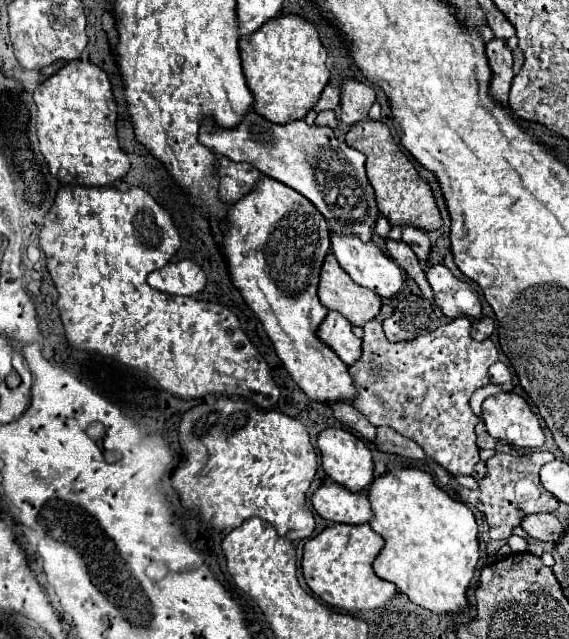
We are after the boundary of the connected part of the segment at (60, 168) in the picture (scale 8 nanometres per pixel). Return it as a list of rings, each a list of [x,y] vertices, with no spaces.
[[[75,59],[45,79],[33,93],[37,107],[37,137],[41,153],[55,179],[65,185],[113,185],[129,171],[129,157],[121,151],[115,131],[117,105],[103,69]]]

